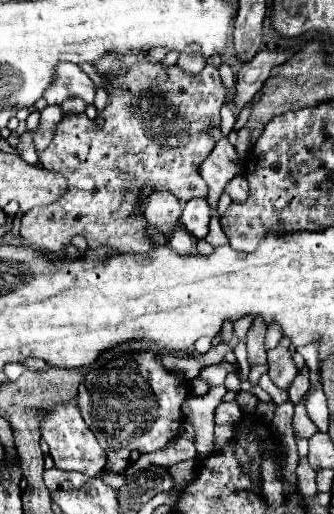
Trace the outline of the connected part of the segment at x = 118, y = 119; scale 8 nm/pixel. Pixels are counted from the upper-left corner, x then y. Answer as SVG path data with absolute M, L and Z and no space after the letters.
M145 54L121 56L121 60L101 60L97 64L99 72L113 74L115 90L109 94L109 104L105 110L105 124L99 128L95 122L89 122L83 114L65 116L53 134L47 150L39 152L39 162L47 170L55 170L67 178L69 190L65 198L57 200L51 206L33 208L21 218L21 240L25 246L43 250L47 254L61 256L67 246L71 246L73 236L83 236L89 248L111 246L119 252L151 252L155 246L145 236L145 218L137 208L139 190L151 186L153 190L169 190L177 198L191 200L197 196L207 196L207 184L199 176L197 168L205 162L209 152L215 146L215 140L207 134L209 124L219 124L219 108L227 100L227 90L221 84L219 72L215 66L205 66L199 74L189 74L177 66L163 68L161 64L151 64L145 60Z

